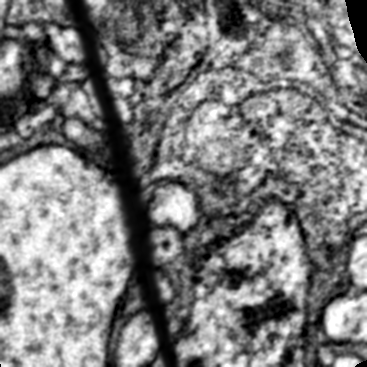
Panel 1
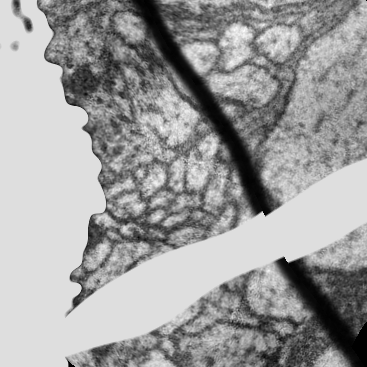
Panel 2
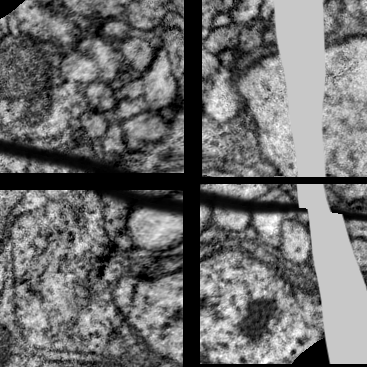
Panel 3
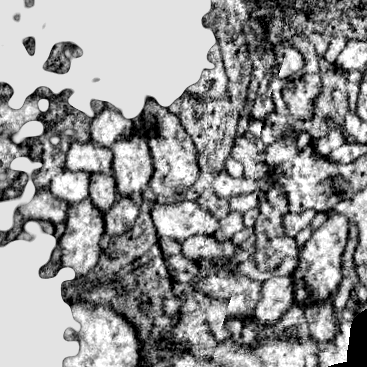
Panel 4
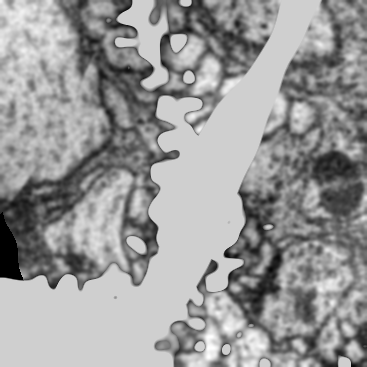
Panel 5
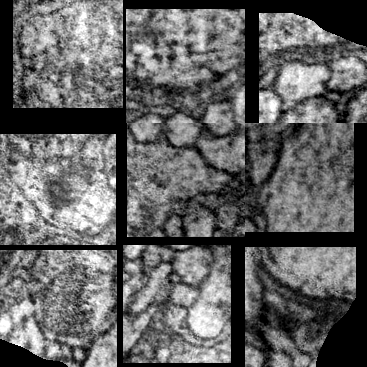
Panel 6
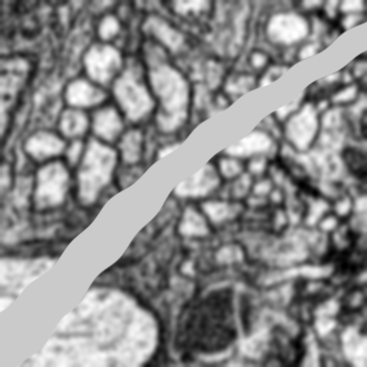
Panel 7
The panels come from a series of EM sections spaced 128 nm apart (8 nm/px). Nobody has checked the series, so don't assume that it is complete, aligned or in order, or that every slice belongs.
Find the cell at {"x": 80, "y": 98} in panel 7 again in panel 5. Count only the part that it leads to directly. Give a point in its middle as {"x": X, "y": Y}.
{"x": 205, "y": 79}

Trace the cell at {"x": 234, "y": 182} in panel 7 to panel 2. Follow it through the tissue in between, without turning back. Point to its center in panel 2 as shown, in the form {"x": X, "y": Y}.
{"x": 192, "y": 201}

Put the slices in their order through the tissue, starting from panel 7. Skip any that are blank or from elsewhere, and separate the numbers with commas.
7, 4, 2, 5, 6, 3, 1

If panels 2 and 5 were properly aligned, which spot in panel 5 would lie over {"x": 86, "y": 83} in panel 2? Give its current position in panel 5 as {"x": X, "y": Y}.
{"x": 337, "y": 169}

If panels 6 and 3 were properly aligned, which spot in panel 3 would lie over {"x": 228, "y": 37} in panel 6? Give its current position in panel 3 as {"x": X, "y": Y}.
{"x": 262, "y": 317}

